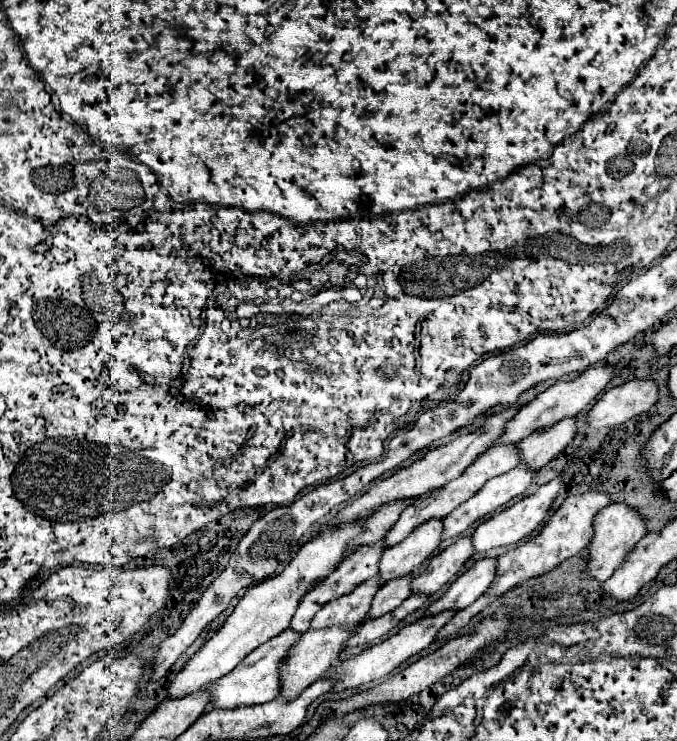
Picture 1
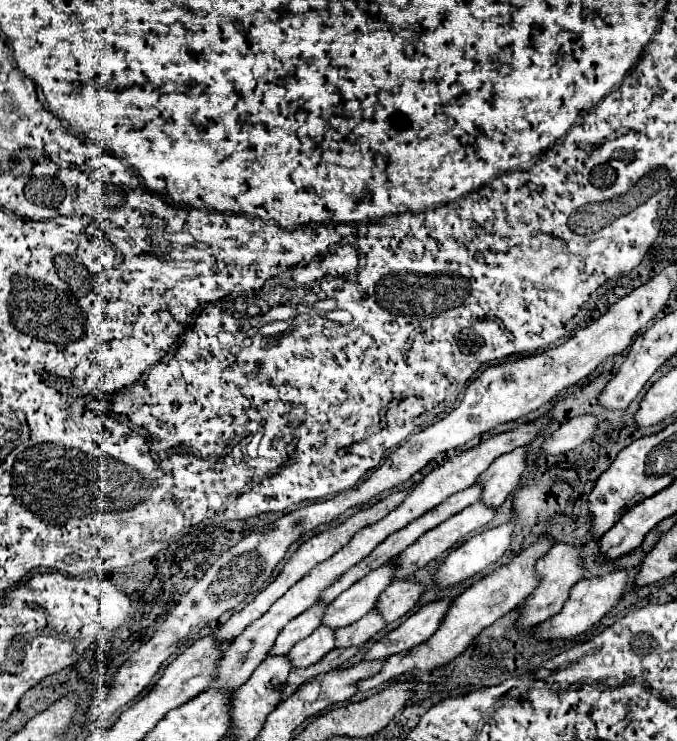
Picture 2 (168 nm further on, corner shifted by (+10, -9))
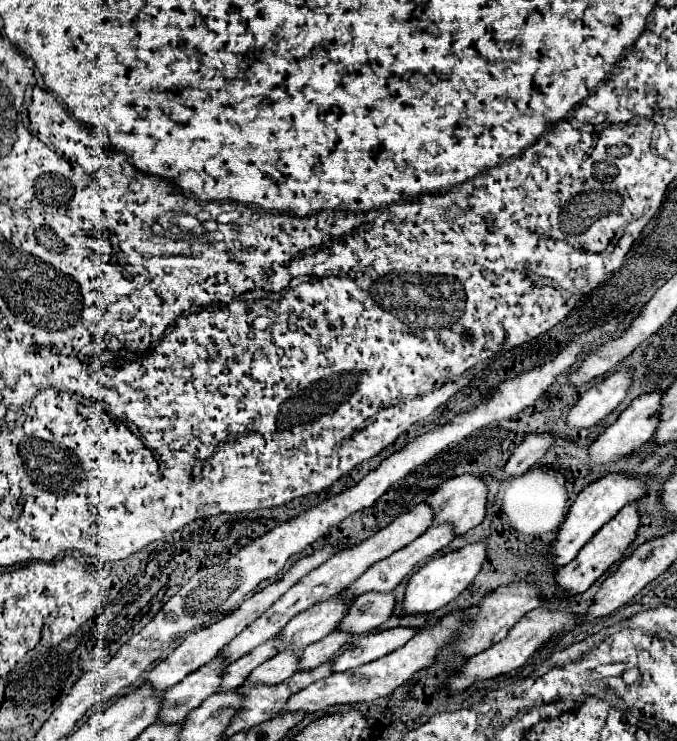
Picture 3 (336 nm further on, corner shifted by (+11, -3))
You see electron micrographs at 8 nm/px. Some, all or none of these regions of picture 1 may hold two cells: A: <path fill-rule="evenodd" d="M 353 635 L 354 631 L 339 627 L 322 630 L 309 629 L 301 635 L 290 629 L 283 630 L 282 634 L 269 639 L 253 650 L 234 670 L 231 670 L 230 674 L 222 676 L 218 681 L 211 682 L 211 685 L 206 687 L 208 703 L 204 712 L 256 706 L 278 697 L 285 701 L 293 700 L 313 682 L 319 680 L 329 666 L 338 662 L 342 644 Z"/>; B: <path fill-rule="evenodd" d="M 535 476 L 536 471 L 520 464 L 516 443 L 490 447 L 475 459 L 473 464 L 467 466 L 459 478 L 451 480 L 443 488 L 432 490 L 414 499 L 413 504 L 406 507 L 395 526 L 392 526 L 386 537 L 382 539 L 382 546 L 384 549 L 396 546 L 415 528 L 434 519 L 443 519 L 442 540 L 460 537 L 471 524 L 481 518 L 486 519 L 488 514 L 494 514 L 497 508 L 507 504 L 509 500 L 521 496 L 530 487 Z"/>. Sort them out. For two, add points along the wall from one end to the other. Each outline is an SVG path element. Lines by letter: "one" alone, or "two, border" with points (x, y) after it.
A: two, border (299, 635), (279, 662), (278, 696)
B: two, border (519, 462), (508, 471), (491, 477), (477, 492), (463, 501), (443, 519)

